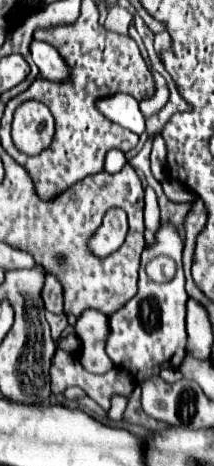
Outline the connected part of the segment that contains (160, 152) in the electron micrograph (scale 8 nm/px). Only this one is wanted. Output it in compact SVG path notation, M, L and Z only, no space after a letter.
M160 134L155 136L155 139L153 139L153 146L150 154L150 164L152 173L158 181L162 182L166 179L164 173L164 166L166 161L167 150L165 143L163 143L163 138Z

